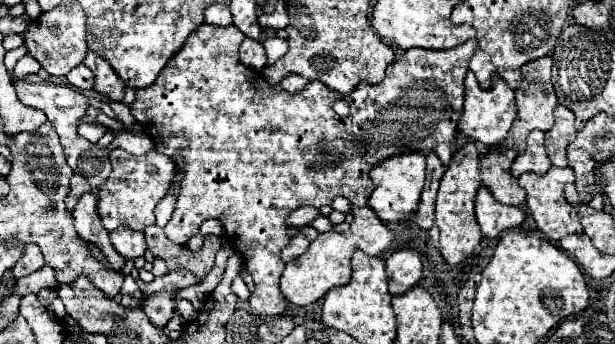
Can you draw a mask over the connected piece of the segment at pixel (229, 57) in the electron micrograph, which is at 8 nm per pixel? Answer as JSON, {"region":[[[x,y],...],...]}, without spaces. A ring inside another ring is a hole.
{"region":[[[202,23],[190,33],[182,49],[174,53],[154,85],[136,89],[136,101],[130,105],[130,111],[142,131],[152,137],[160,153],[170,155],[172,161],[176,161],[176,155],[182,157],[182,165],[176,163],[182,181],[172,219],[164,227],[166,237],[178,245],[186,245],[206,219],[218,219],[226,229],[228,243],[244,259],[244,265],[256,283],[256,289],[248,299],[250,309],[256,317],[268,319],[282,315],[288,307],[278,289],[278,281],[284,269],[280,253],[290,241],[286,217],[292,211],[304,205],[320,209],[322,205],[330,205],[338,195],[346,197],[356,207],[364,207],[374,190],[370,169],[400,151],[422,155],[436,153],[442,165],[452,161],[450,145],[456,135],[458,117],[462,115],[464,75],[468,73],[468,63],[476,51],[476,39],[446,51],[404,51],[400,59],[386,69],[382,83],[358,85],[358,89],[348,95],[330,91],[322,81],[310,81],[298,95],[286,93],[280,85],[268,85],[262,73],[254,73],[254,69],[246,69],[240,63],[238,49],[242,41],[244,35],[234,25],[214,27]],[[338,99],[344,99],[350,105],[348,117],[340,117],[334,111]]]}

